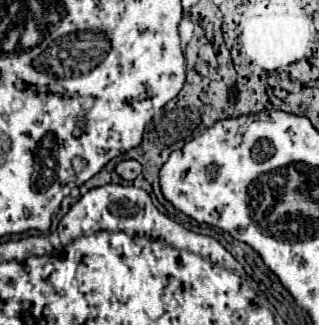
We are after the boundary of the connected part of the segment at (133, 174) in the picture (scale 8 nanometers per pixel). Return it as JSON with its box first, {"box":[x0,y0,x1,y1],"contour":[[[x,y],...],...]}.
{"box":[117,160,141,182],"contour":[[[123,160],[117,164],[117,174],[125,182],[133,182],[141,174],[141,164],[137,160]]]}

